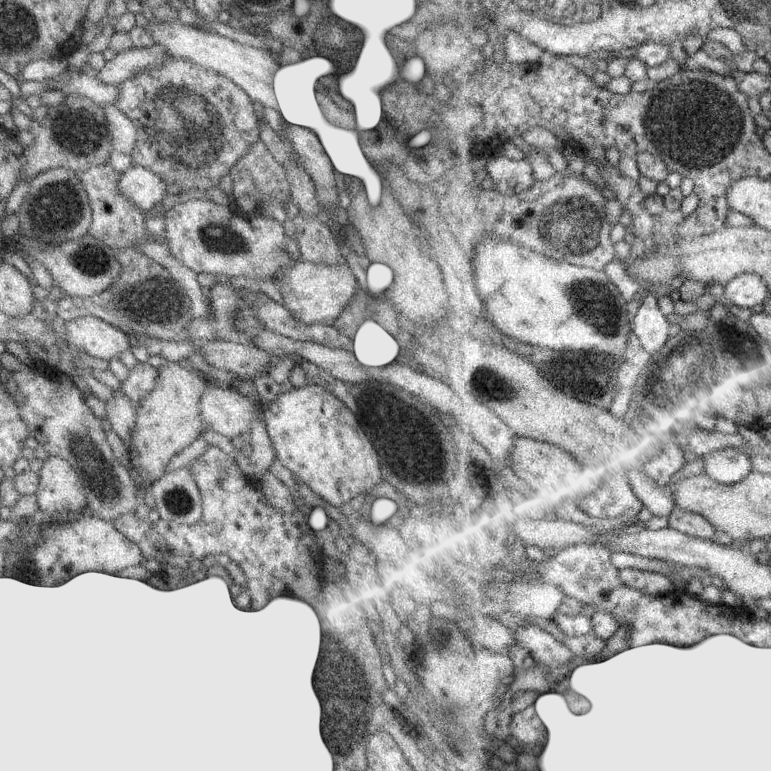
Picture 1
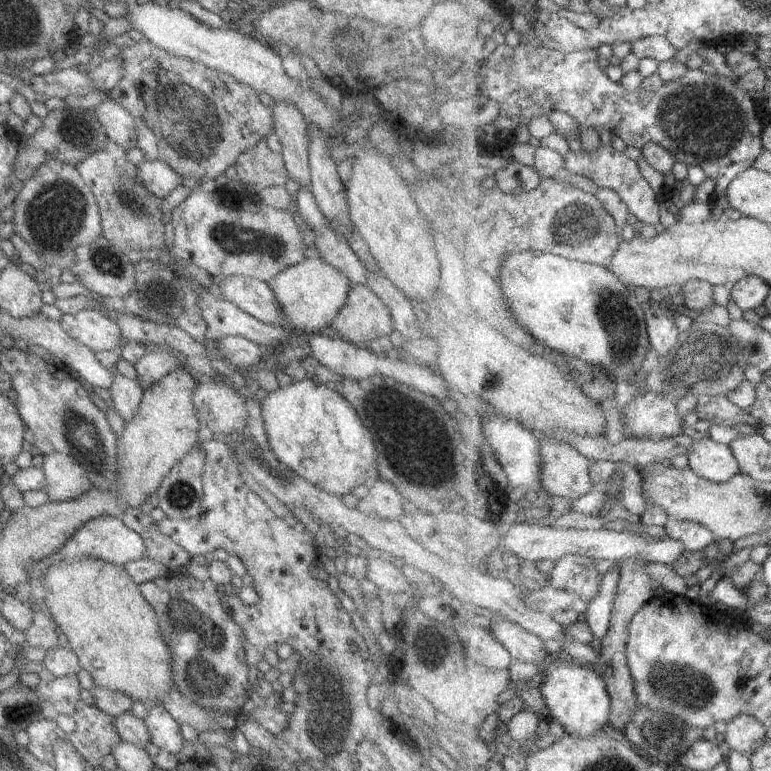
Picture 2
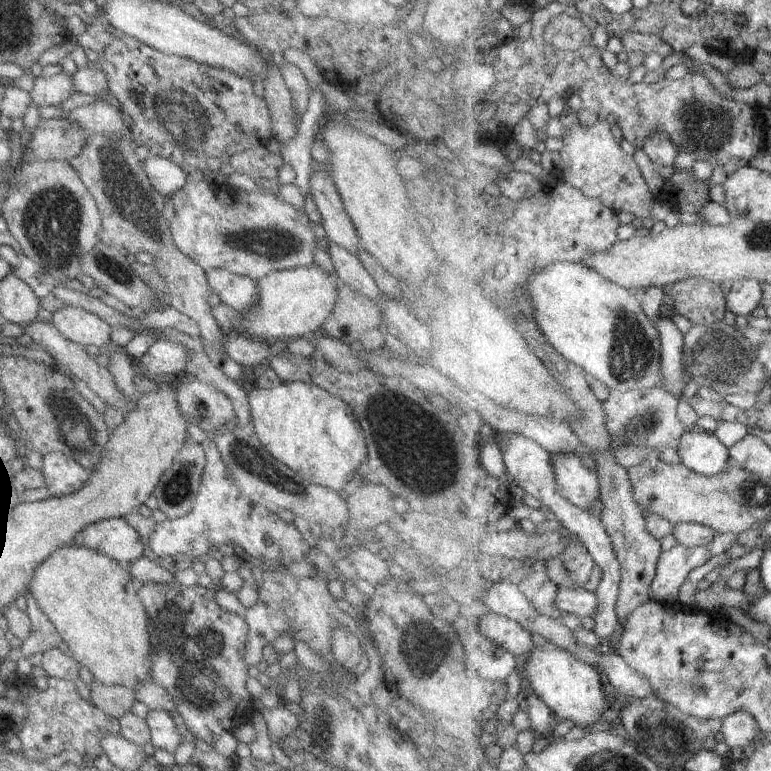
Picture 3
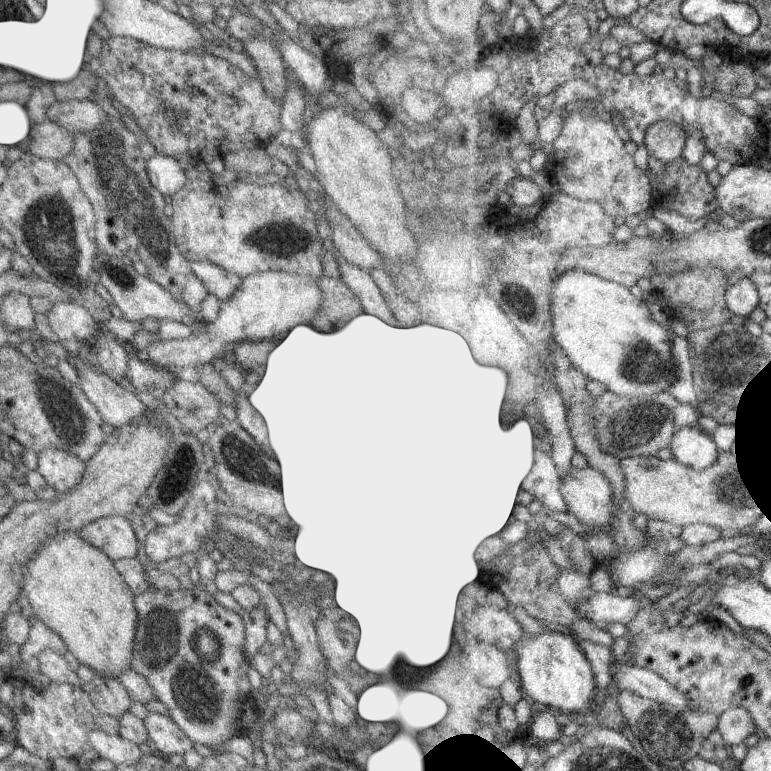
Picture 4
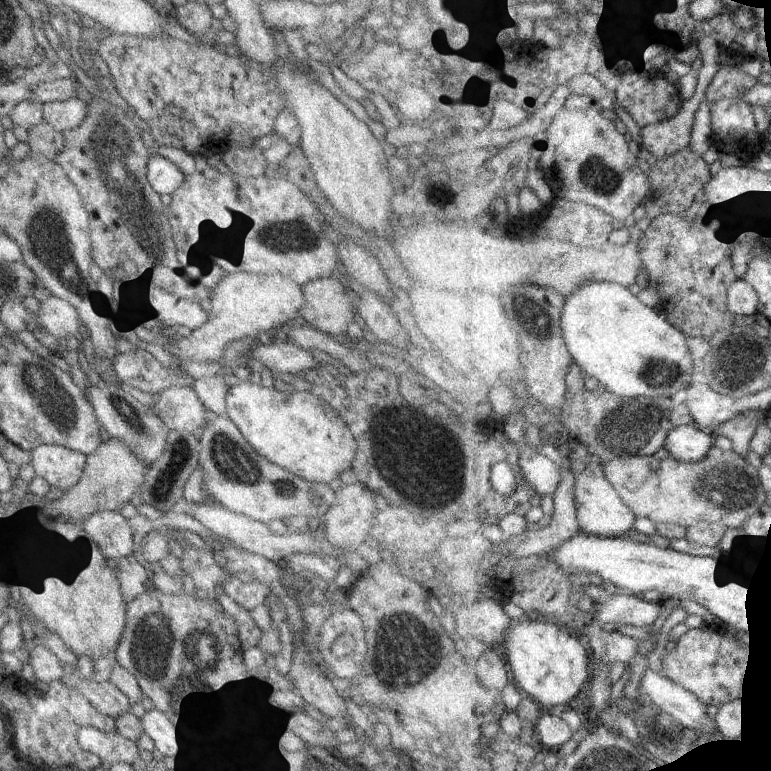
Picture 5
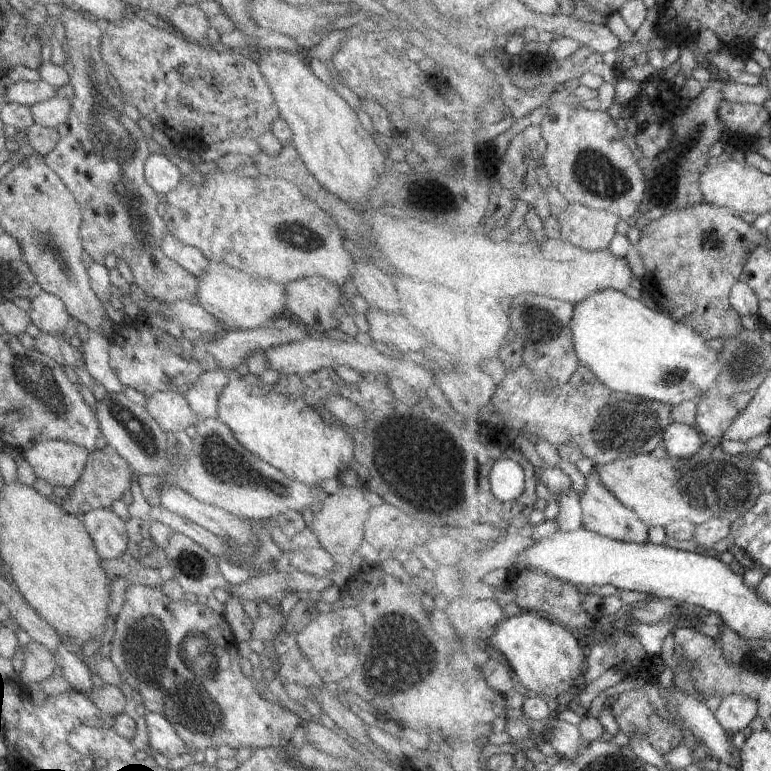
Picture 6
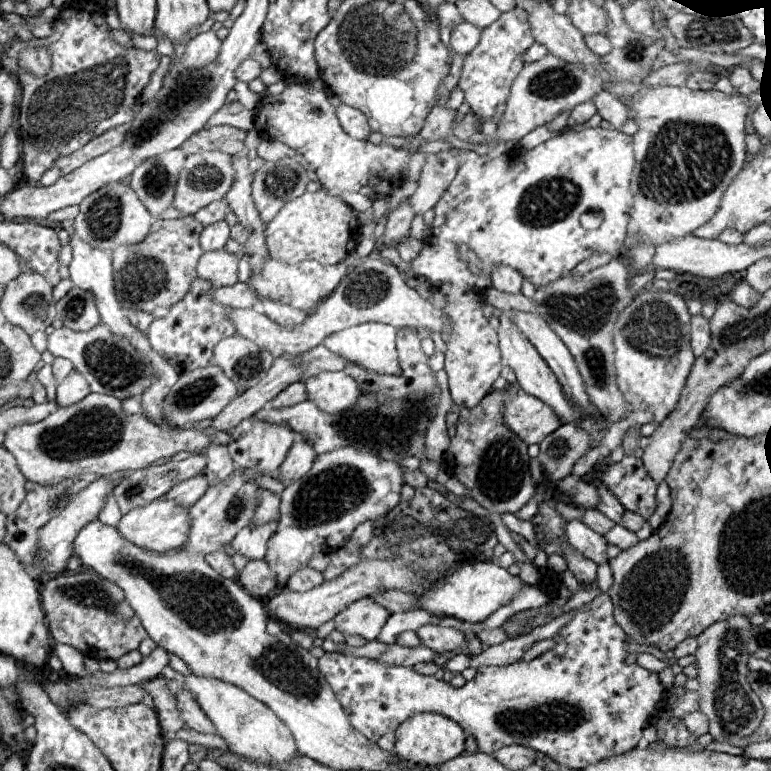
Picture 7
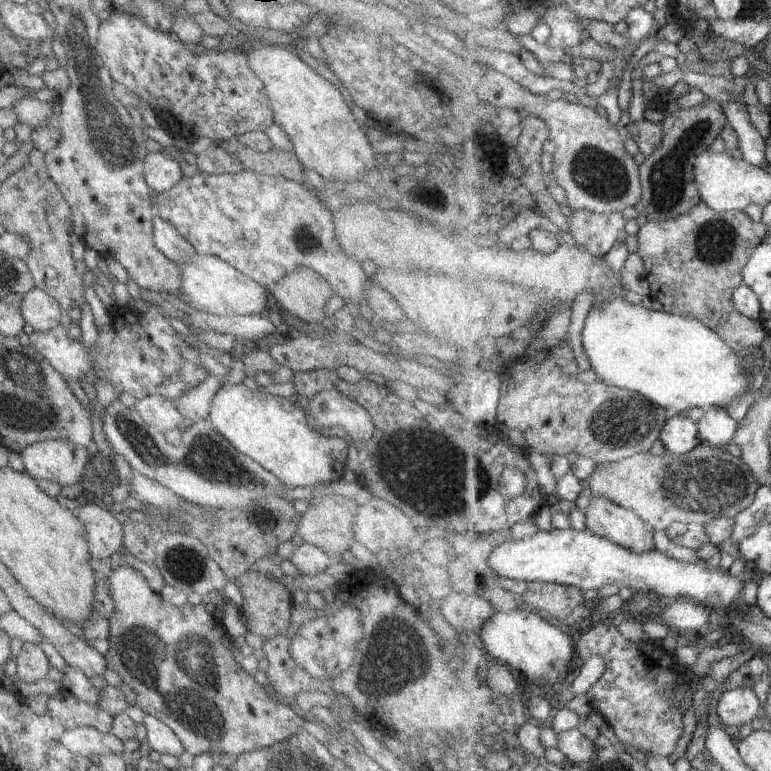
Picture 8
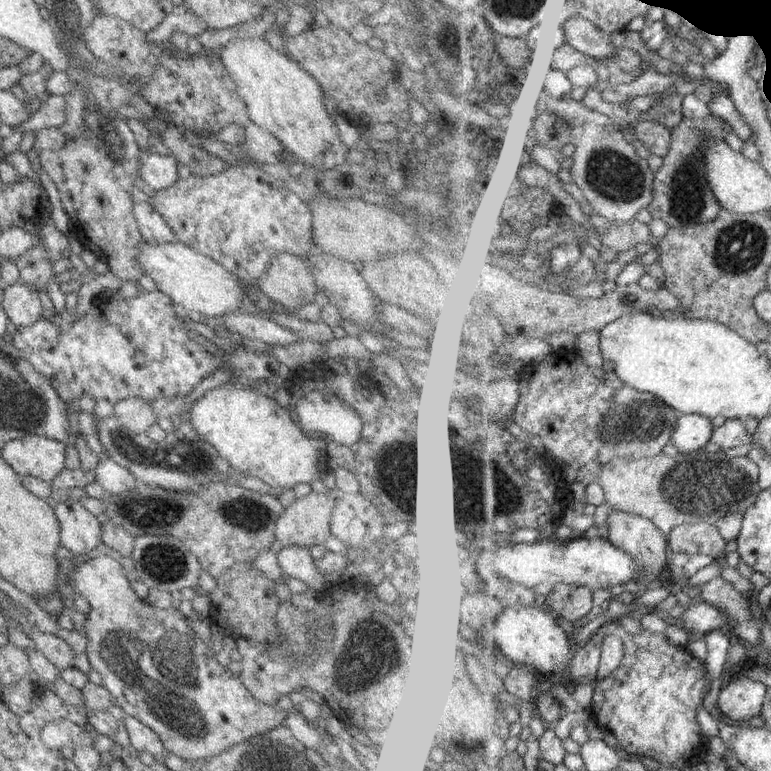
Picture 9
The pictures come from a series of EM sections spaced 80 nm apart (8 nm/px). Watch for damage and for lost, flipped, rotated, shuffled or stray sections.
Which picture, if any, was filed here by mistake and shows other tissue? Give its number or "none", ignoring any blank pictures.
7

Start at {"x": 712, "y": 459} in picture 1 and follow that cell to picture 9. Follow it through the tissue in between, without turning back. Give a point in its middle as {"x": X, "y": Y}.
{"x": 693, "y": 433}

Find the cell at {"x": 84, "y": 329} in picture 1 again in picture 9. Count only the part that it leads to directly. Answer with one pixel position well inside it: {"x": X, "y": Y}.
{"x": 21, "y": 304}

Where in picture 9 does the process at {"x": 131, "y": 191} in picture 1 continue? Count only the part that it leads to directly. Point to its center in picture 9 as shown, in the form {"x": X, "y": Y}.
{"x": 160, "y": 170}

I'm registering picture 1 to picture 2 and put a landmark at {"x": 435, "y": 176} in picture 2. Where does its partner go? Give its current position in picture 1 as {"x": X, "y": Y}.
{"x": 428, "y": 180}

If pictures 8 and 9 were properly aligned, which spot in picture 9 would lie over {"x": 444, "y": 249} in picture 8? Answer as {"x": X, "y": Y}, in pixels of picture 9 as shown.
{"x": 435, "y": 247}

